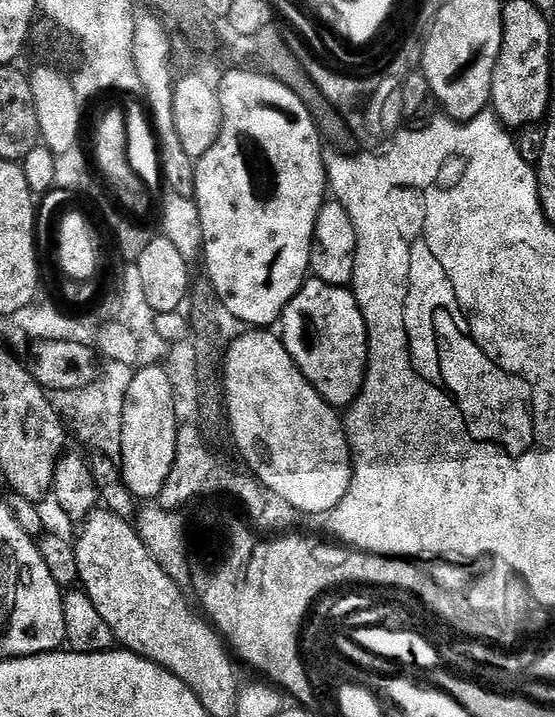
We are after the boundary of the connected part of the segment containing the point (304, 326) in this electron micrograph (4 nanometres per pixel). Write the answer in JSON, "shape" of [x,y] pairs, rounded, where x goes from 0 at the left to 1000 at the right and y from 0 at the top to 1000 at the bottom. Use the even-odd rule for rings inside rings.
{"shape":[[[557,388],[550,391],[541,409],[515,425],[501,452],[512,456],[508,473],[526,503],[568,538],[569,548],[607,572],[625,570],[627,565],[636,563],[641,551],[649,548],[649,540],[656,537],[656,522],[663,517],[663,456],[641,420],[641,409],[620,399]]]}

